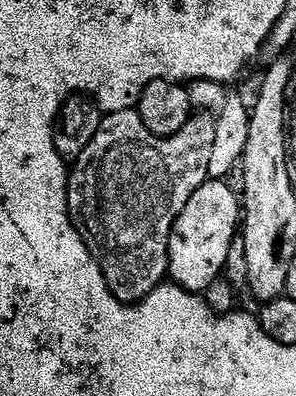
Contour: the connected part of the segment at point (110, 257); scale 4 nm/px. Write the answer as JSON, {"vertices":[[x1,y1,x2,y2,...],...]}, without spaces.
{"vertices":[[138,111,130,112,112,112,104,115,99,121,99,129,93,138,93,142,89,142,85,146,85,150,81,155,74,159,73,167,70,169,67,177,67,213,71,215,73,226,81,234,81,238,87,244,87,249,93,254,93,258,99,264,101,274,105,278,107,288,112,294,118,298,122,304,137,304,145,299,153,289,158,288,164,283,169,276,169,238,173,226,177,222,177,218,181,214,181,210,185,210,185,202,189,202,189,198,193,198,193,194,202,184,206,184,209,179,209,161,212,159,212,151,214,144,215,122,210,115,195,114,192,115,190,122,185,127,172,136,152,136,150,130,143,127]]}

